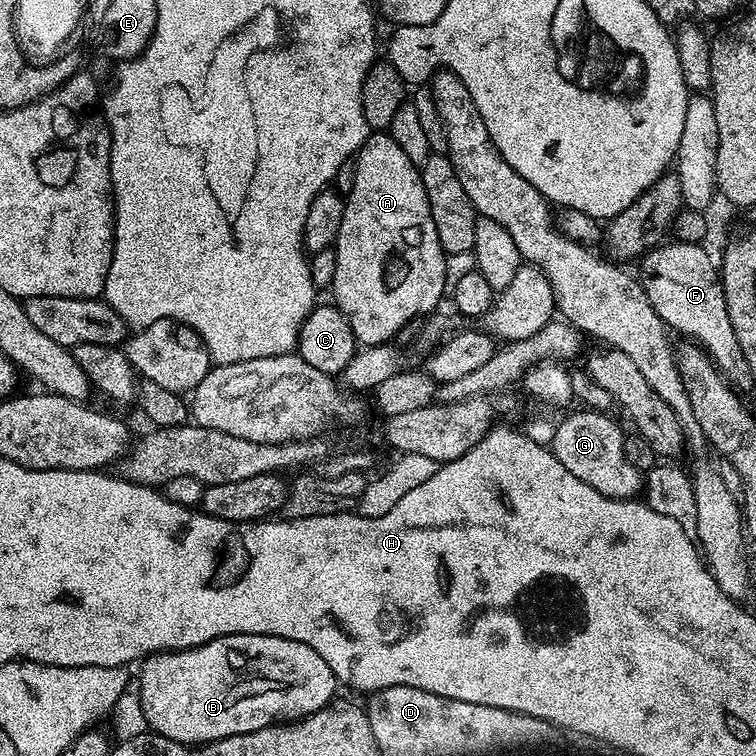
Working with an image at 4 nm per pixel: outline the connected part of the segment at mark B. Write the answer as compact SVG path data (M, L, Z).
M222 634L218 639L180 652L157 652L145 659L140 668L140 700L149 729L185 746L211 744L227 736L268 728L277 722L303 720L305 716L333 703L338 689L336 675L302 642L281 636Z

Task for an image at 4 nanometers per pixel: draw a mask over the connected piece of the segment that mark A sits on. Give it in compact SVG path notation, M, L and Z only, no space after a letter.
M376 130L371 134L365 135L364 144L360 148L359 152L356 153L355 157L356 162L356 173L354 174L354 190L350 190L346 193L346 199L344 201L344 213L342 214L342 230L338 230L338 238L336 239L336 243L334 245L336 249L336 265L334 266L334 282L332 283L330 289L330 295L333 296L331 299L334 301L335 307L340 309L341 314L346 318L346 322L350 322L350 330L354 330L354 338L356 339L357 345L360 346L371 346L373 344L386 344L389 343L393 338L392 336L396 336L400 331L403 330L404 327L407 326L411 320L416 320L419 316L427 317L429 314L427 312L432 312L436 307L440 304L440 299L445 299L446 296L446 253L442 250L442 242L438 242L438 230L434 230L434 218L430 214L430 202L426 198L426 186L422 186L422 178L420 177L420 169L414 162L410 162L410 158L406 158L405 152L402 151L401 148L398 147L398 142L394 142L394 138L389 136L387 131L384 130Z

